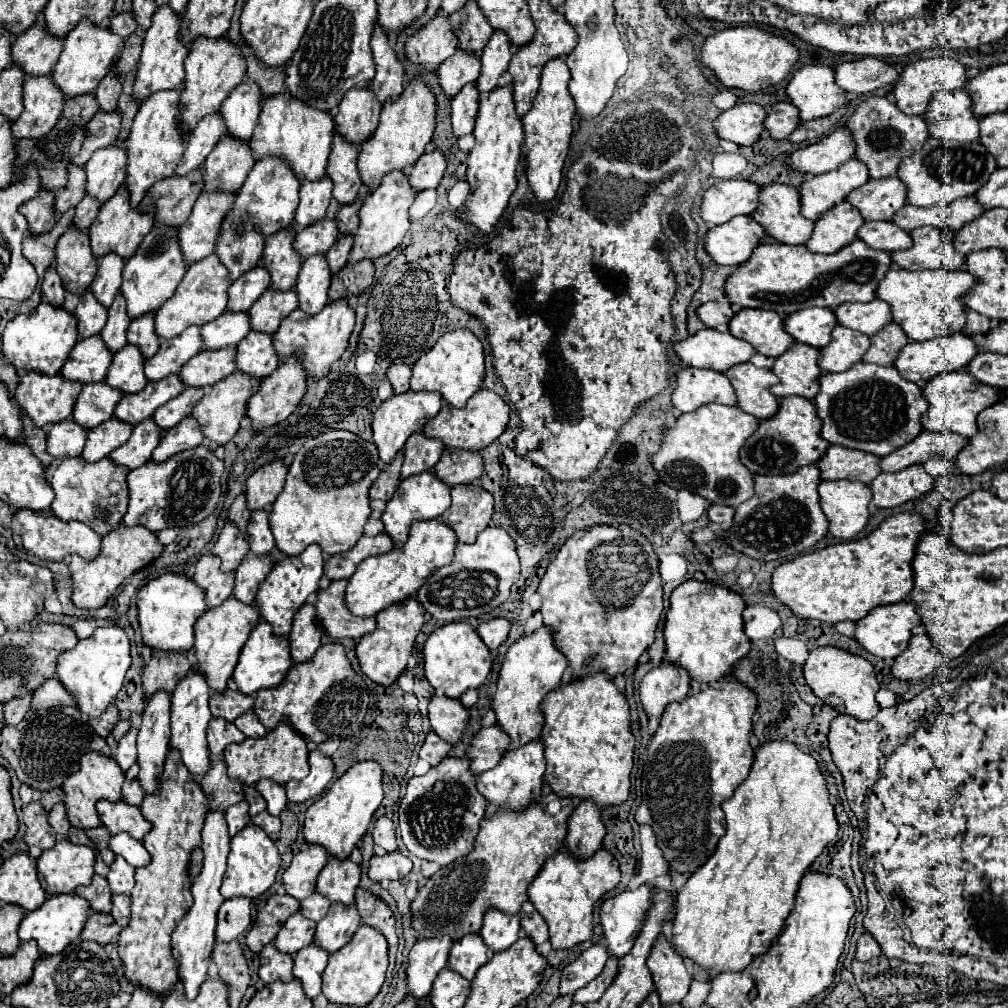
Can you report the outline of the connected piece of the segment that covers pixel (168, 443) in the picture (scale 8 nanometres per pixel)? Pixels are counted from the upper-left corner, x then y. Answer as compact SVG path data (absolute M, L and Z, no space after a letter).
M187 416L175 428L167 430L161 436L159 446L153 452L153 460L163 462L173 454L193 448L193 446L199 446L203 442L205 442L205 436L203 436L203 432L199 432L199 424L195 424L193 416Z

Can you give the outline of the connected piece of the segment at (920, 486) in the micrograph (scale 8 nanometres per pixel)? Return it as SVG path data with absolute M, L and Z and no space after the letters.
M913 464L897 474L881 472L869 488L873 492L873 504L877 508L895 508L919 498L921 494L927 494L935 484L937 478L931 476L923 464Z

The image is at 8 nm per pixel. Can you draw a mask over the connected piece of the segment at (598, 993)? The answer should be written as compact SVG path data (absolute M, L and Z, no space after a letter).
M609 958L603 972L593 982L589 982L585 988L581 988L573 994L573 1002L583 1004L583 1006L589 1004L589 1002L597 1002L603 996L603 992L611 986L611 982L615 978L615 972L617 972L617 960Z

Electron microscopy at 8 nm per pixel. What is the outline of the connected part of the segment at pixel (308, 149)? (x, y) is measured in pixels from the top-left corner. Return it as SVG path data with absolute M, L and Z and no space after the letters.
M275 94L263 100L263 110L249 146L253 150L255 160L261 160L263 156L269 154L283 156L299 178L319 180L327 168L333 136L335 136L335 122L331 112L311 108L301 100L295 100L295 96L291 94Z

